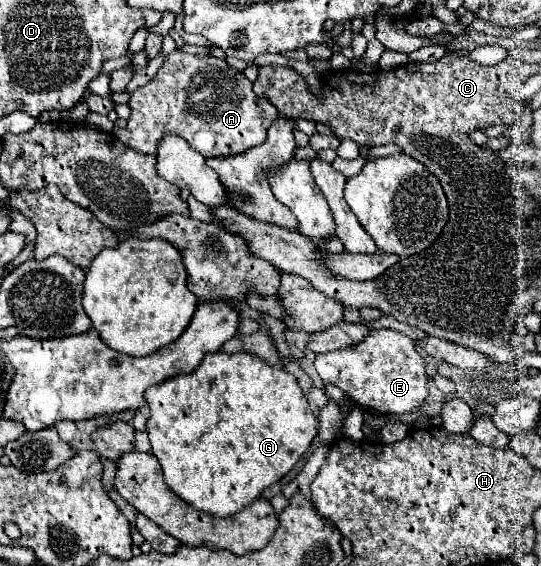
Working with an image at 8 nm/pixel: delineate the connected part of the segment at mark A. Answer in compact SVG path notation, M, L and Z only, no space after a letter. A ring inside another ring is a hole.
M173 51L165 57L165 63L159 67L157 75L143 87L135 89L129 99L131 117L127 119L127 129L115 131L117 139L121 139L127 147L137 149L141 153L157 153L159 141L165 135L179 135L183 137L191 149L199 151L203 157L225 157L243 153L255 145L261 145L267 129L279 117L275 107L267 103L267 99L257 99L251 81L239 73L231 71L231 67L213 55L187 55L183 51Z

